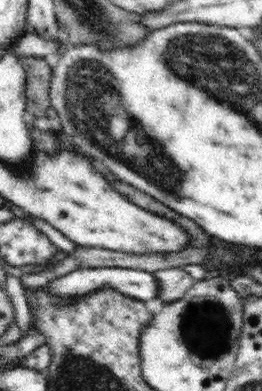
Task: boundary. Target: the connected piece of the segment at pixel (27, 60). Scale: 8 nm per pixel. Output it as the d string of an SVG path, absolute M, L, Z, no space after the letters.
M24 57L22 65L27 75L25 96L27 104L25 110L36 118L46 114L51 106L49 89L52 79L52 70L45 59L40 57Z

